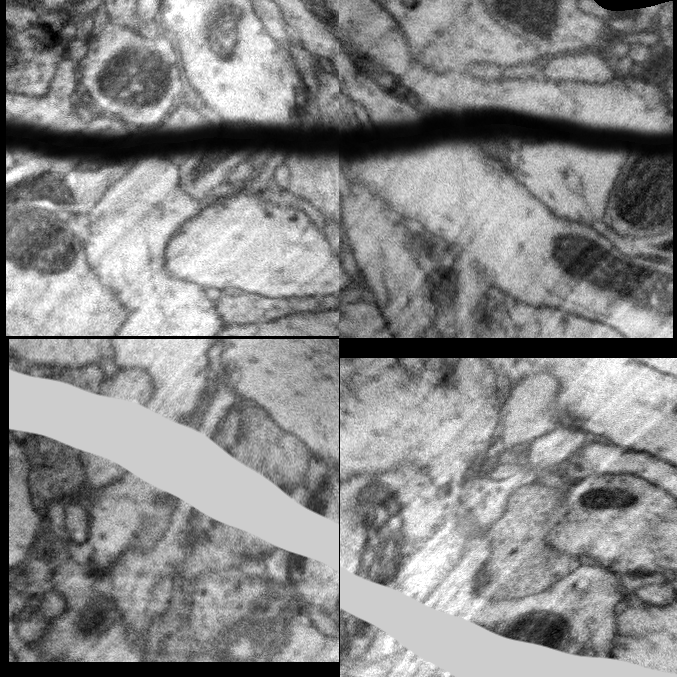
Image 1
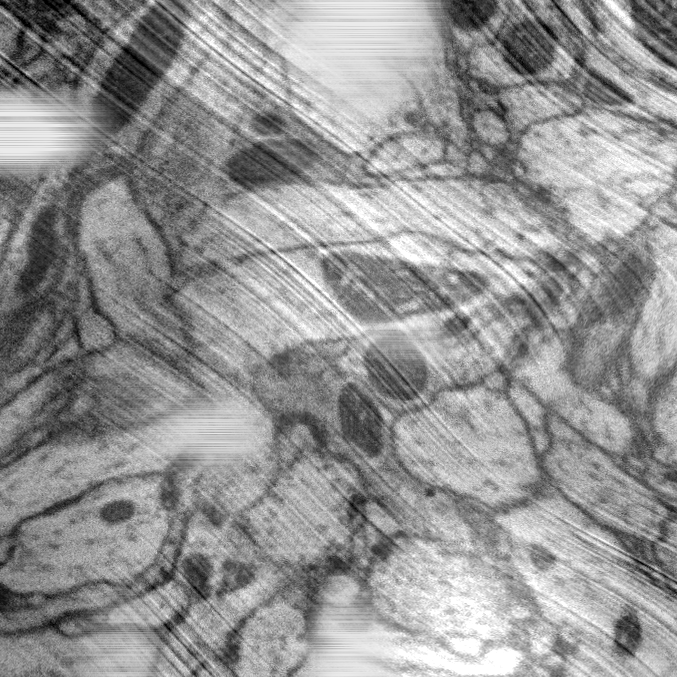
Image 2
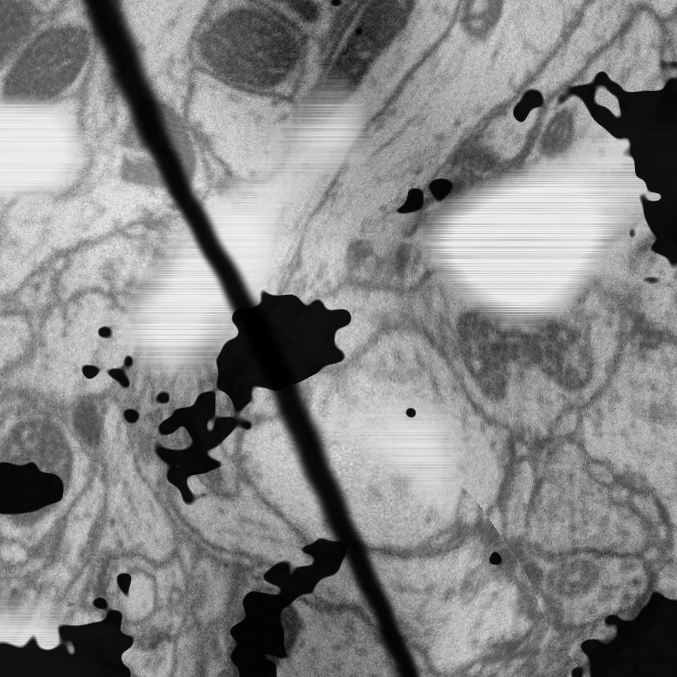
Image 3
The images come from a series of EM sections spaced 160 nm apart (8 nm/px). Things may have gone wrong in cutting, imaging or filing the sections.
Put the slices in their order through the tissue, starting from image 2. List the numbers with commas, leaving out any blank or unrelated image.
2, 3, 1

